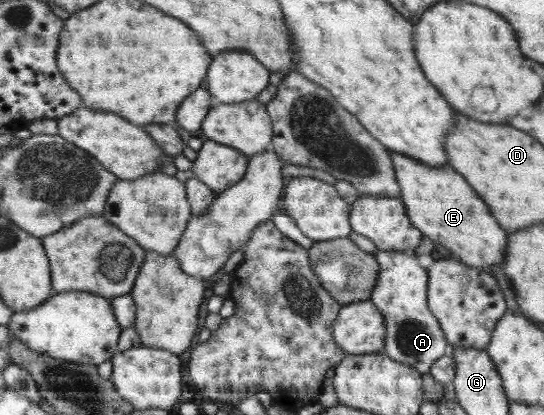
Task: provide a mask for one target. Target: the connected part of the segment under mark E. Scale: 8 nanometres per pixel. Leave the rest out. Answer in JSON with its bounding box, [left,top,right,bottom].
[389,149,507,272]

